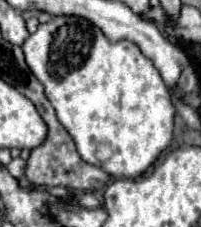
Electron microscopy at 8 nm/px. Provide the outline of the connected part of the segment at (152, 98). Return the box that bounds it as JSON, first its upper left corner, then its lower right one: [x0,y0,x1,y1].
[22,17,174,179]

